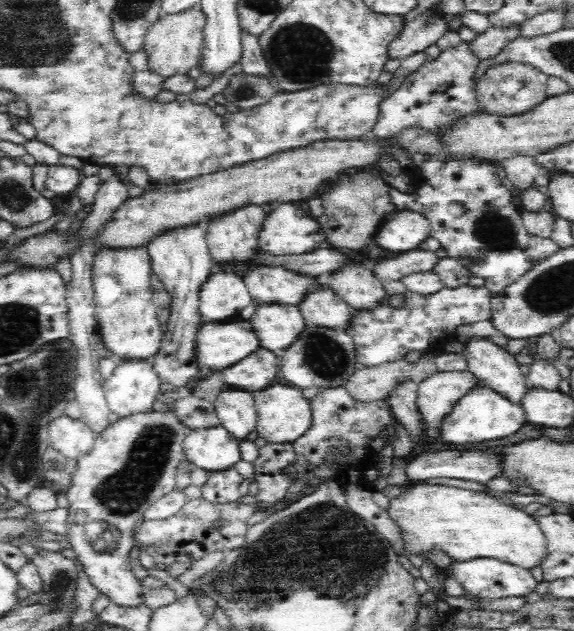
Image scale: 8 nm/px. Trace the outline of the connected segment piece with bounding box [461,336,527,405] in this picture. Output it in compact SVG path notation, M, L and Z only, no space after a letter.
M468 338L462 352L467 360L467 369L475 378L520 405L520 396L527 388L520 364L506 347L494 344L488 338Z

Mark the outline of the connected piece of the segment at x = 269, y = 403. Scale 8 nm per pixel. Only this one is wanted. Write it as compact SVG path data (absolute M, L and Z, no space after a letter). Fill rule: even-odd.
M272 384L264 390L253 392L257 408L255 429L257 436L265 438L268 443L292 443L300 438L311 424L310 403L302 391L290 384Z

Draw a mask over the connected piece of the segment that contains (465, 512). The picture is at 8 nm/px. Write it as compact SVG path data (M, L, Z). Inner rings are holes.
M427 484L414 486L412 489L405 493L401 493L399 497L390 500L391 505L387 509L390 516L403 528L405 532L406 544L402 551L398 553L405 554L406 552L412 552L420 554L420 552L428 552L432 546L439 546L443 548L452 558L456 560L464 560L464 558L497 558L502 562L507 562L508 564L518 566L520 568L526 569L531 572L533 568L541 568L545 560L548 558L548 543L546 535L544 534L543 528L536 517L530 515L522 509L515 507L508 501L503 502L503 500L498 501L494 499L493 496L487 495L481 492L474 492L472 490L464 490L464 488L452 488L450 486L442 486L442 484Z

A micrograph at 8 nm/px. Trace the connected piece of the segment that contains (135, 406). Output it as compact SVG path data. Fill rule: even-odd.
M148 361L120 363L103 381L103 393L110 409L119 419L154 412L160 379Z

